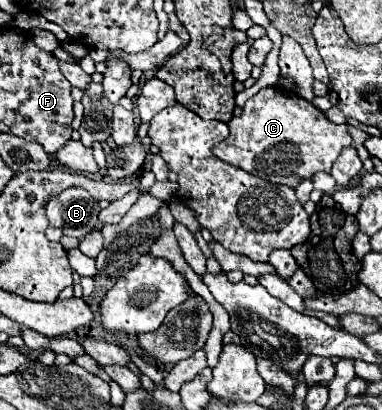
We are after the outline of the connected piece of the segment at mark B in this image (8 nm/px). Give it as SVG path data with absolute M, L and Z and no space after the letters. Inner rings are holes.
M69 187L63 193L59 193L57 197L53 197L47 203L47 219L51 223L51 227L57 227L63 231L63 235L69 237L77 237L83 239L87 233L91 233L97 225L97 215L99 215L99 203L81 187Z

